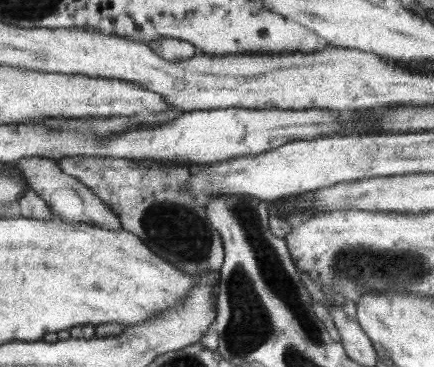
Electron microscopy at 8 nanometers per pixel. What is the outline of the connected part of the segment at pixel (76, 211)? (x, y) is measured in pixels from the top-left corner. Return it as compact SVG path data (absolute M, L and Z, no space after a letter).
M36 156L23 157L16 162L16 166L27 185L50 206L55 217L68 222L100 226L110 231L118 231L122 228L118 216L107 203L104 203L92 189L80 183L78 179L64 173L61 166L57 164L57 160Z

